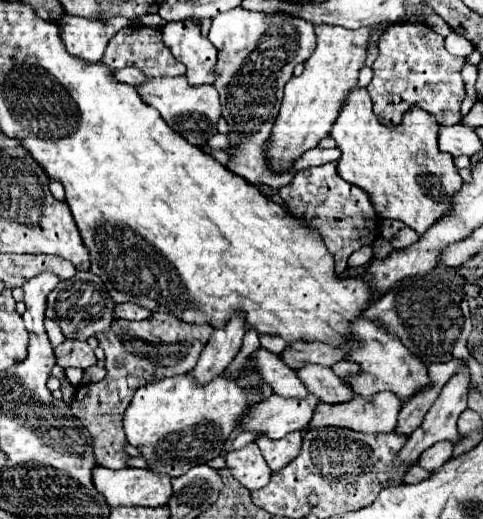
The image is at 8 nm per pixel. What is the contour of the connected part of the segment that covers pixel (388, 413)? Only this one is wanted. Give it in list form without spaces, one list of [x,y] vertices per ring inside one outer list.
[[[376,392],[370,400],[366,400],[364,396],[354,396],[352,400],[348,400],[348,402],[342,402],[342,404],[326,404],[326,402],[320,402],[318,404],[318,408],[316,408],[316,412],[314,412],[314,418],[312,418],[312,424],[308,426],[308,428],[312,428],[312,426],[342,426],[342,428],[350,428],[350,430],[358,430],[358,432],[364,432],[364,434],[378,434],[378,432],[394,432],[396,430],[396,424],[398,424],[398,412],[400,412],[400,408],[402,408],[402,398],[400,396],[396,396],[394,392]]]

